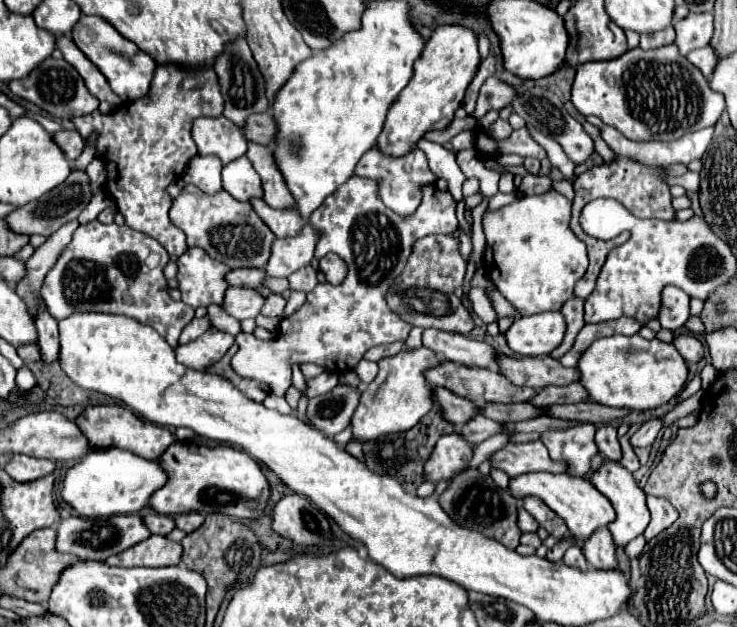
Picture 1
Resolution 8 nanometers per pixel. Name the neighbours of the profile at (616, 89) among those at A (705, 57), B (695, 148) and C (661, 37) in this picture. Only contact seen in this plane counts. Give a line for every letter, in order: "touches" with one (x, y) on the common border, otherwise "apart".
A: touches (697, 68)
B: touches (644, 141)
C: touches (654, 48)

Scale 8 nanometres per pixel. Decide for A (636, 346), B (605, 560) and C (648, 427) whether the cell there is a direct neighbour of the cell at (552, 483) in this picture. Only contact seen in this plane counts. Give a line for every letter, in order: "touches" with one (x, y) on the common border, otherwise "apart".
A: apart
B: touches (593, 532)
C: apart

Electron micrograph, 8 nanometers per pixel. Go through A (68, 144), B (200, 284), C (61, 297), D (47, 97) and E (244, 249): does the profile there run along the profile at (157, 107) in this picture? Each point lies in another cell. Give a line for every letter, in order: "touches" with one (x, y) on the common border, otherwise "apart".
A: touches (80, 135)
B: touches (177, 260)
C: touches (158, 242)
D: touches (83, 114)
E: touches (176, 225)

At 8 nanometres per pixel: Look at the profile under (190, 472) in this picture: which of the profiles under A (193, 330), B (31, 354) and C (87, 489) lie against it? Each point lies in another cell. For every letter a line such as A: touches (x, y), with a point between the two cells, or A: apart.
A: apart
B: apart
C: touches (163, 484)

